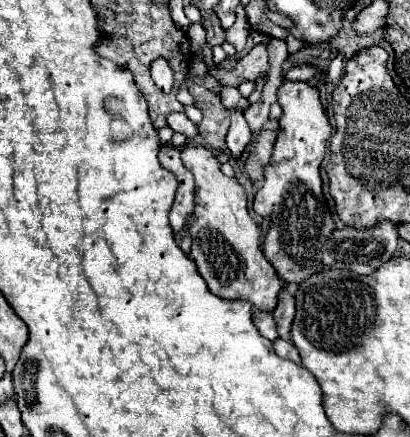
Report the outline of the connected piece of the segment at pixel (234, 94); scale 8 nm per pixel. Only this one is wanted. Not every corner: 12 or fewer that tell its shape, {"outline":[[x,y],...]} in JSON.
{"outline":[[221,85],[222,104],[229,110],[250,106],[235,87]]}

